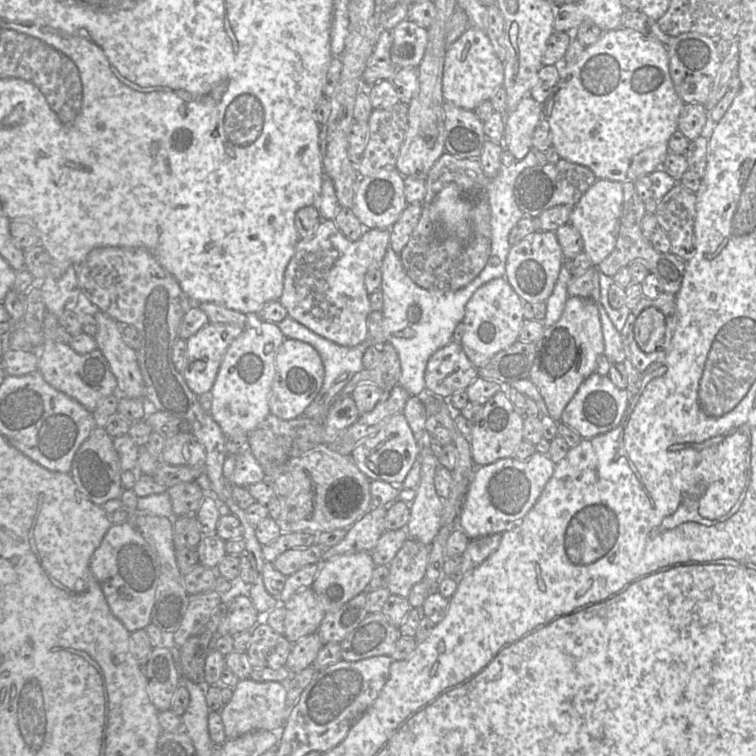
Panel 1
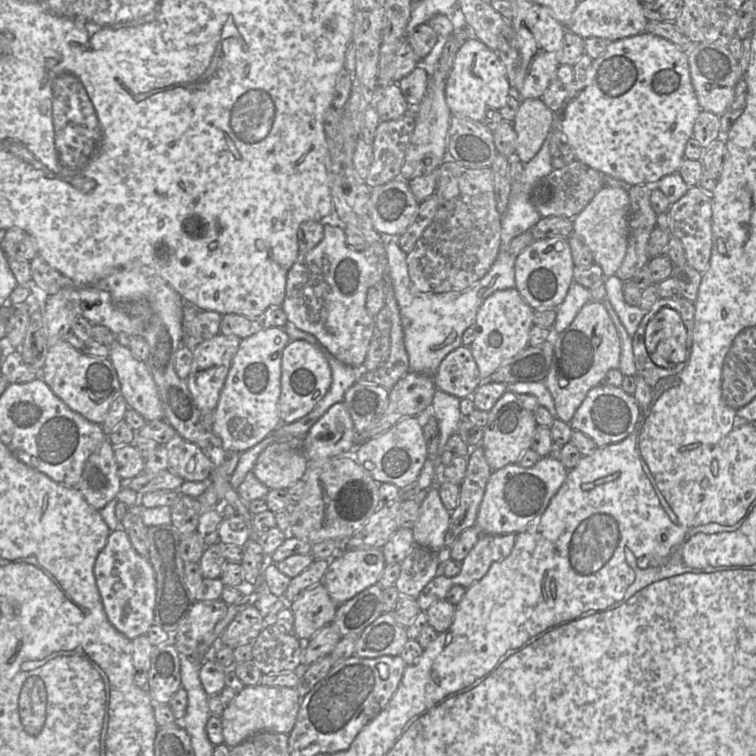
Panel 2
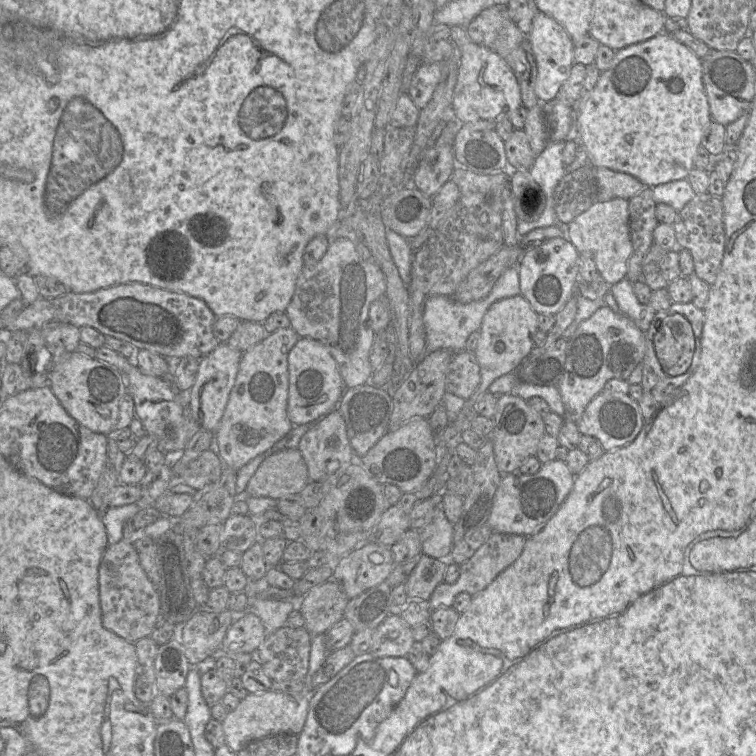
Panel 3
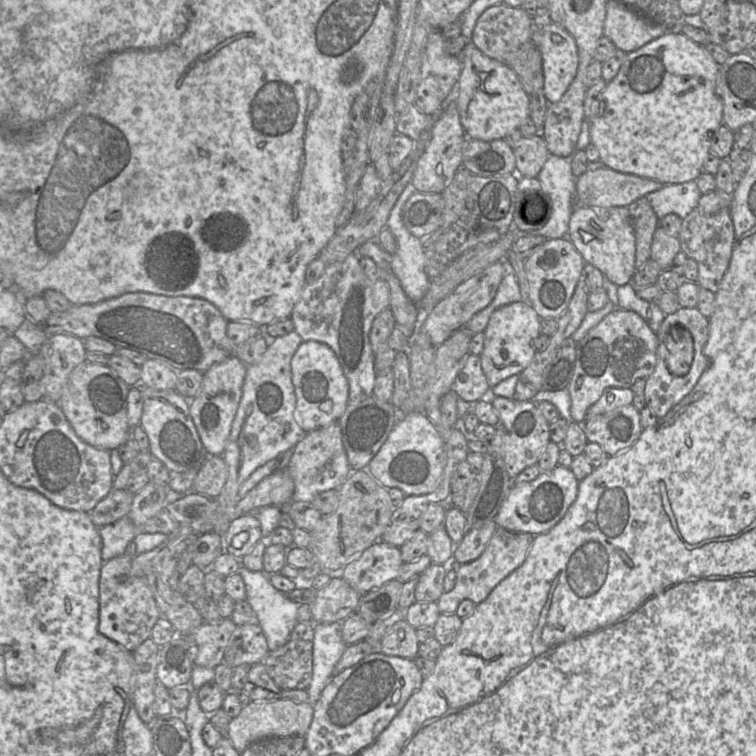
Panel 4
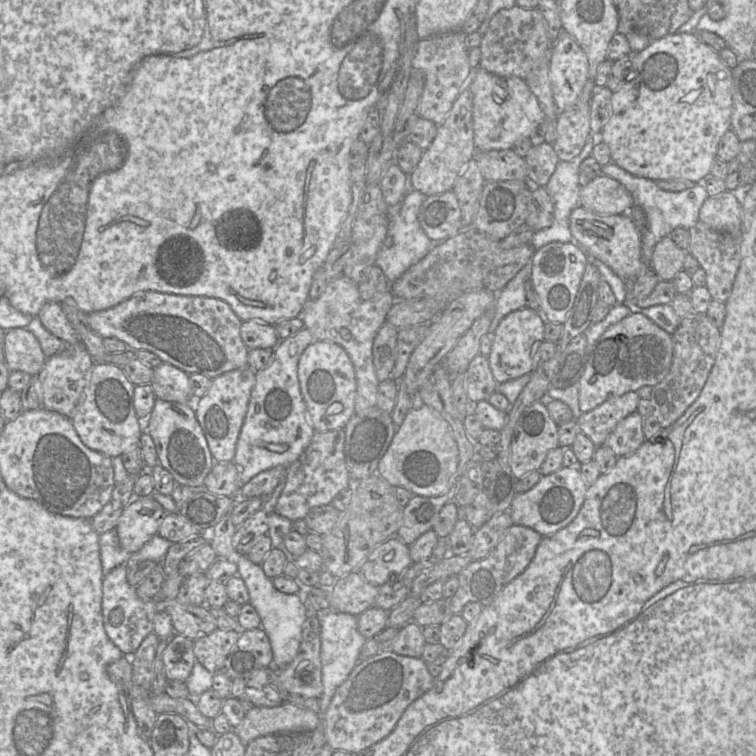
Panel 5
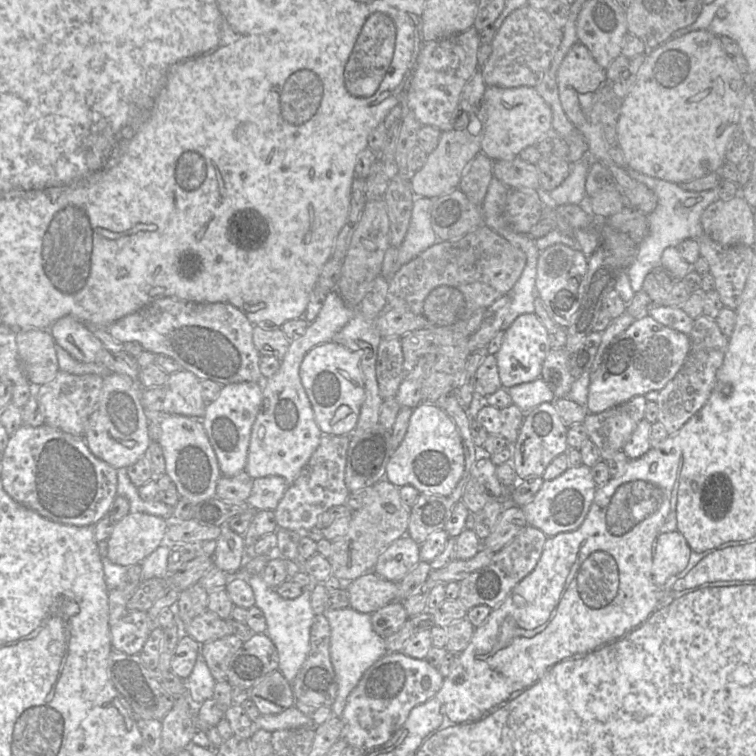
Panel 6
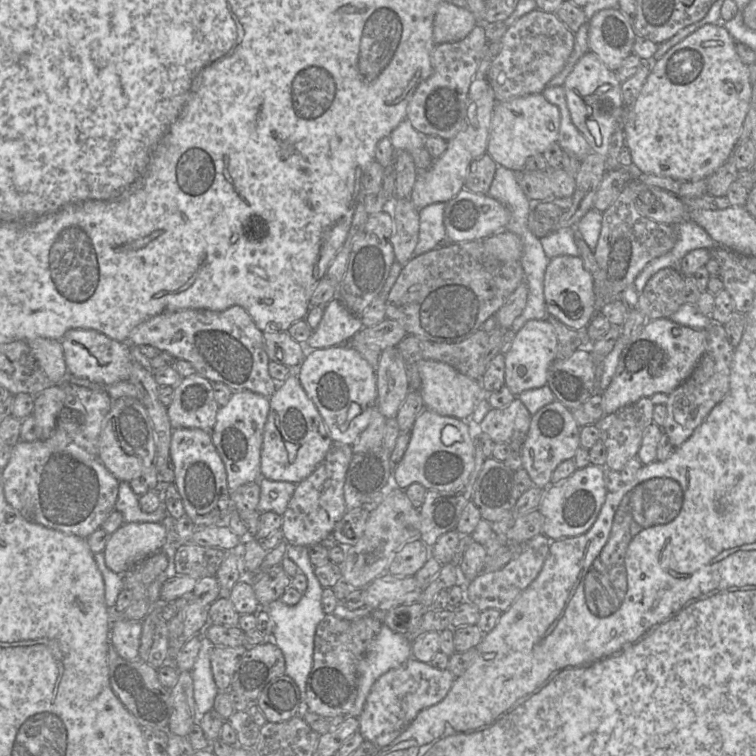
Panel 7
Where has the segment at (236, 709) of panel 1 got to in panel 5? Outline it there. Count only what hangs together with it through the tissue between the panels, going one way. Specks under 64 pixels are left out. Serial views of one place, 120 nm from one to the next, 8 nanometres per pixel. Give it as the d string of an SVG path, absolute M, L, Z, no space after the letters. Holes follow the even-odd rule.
M289 703L278 707L256 707L247 711L241 723L232 730L247 745L250 741L278 733L312 733L321 724L321 715Z

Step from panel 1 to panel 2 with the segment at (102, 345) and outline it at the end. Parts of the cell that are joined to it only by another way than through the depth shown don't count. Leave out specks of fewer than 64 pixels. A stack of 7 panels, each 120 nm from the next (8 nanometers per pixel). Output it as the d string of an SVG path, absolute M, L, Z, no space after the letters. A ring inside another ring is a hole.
M118 338L107 347L108 358L120 382L120 393L128 407L137 411L146 421L164 420L158 390L146 364L136 359Z

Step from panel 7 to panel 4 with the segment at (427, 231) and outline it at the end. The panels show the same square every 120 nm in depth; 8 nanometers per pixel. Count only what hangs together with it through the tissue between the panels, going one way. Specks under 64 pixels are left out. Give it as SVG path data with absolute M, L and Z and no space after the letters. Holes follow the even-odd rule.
M409 183L399 196L397 202L390 212L387 221L387 228L392 232L396 239L396 252L394 254L389 254L379 245L377 240L370 240L357 249L357 256L359 258L371 258L380 270L390 271L393 273L399 279L406 295L415 304L419 305L427 293L431 281L425 273L425 248L421 243L421 240L408 231L402 219L402 211L405 203L416 192L417 190L414 185Z

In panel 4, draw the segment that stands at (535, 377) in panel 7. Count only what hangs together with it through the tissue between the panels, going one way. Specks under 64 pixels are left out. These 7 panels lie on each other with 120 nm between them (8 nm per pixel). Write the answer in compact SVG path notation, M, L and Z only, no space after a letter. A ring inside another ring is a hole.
M519 301L495 310L484 331L484 347L480 354L482 370L490 387L513 375L519 375L532 361L536 353L536 340L540 336L540 317L528 302Z

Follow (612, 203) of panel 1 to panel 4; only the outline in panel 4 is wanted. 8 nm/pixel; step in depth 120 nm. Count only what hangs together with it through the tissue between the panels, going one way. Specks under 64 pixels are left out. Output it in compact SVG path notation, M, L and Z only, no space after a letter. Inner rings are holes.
M615 206L603 208L608 211L608 218L599 217L591 207L576 207L569 220L570 241L581 254L583 260L597 268L616 286L632 283L636 272L636 240L628 207Z

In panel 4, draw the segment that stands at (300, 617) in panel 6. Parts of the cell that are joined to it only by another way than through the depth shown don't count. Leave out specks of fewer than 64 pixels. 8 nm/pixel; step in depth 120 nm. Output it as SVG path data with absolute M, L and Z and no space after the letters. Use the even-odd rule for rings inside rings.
M243 566L239 568L238 573L244 581L246 600L257 616L258 624L265 635L268 649L270 651L276 650L288 642L294 627L298 623L298 604L289 600L285 593L274 588L266 573L250 571Z

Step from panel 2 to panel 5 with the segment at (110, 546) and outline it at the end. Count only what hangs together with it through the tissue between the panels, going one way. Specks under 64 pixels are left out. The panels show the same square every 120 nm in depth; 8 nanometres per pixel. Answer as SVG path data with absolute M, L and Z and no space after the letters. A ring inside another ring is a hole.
M120 565L103 577L102 616L104 629L109 639L121 650L123 655L131 657L142 641L153 633L157 603L145 602L139 598L135 588L127 583L126 574L126 565Z

